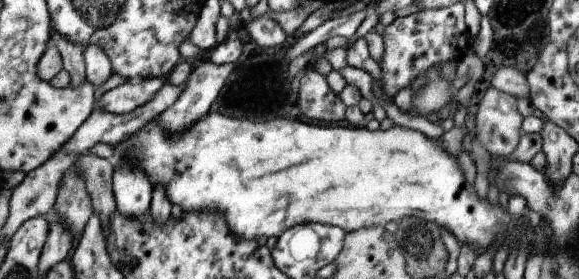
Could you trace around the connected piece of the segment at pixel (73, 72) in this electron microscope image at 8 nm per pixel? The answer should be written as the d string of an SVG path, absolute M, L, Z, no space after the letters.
M53 29L50 45L60 50L65 70L71 75L70 89L76 89L87 79L87 63L85 62L84 47L75 44L67 37L60 35Z

